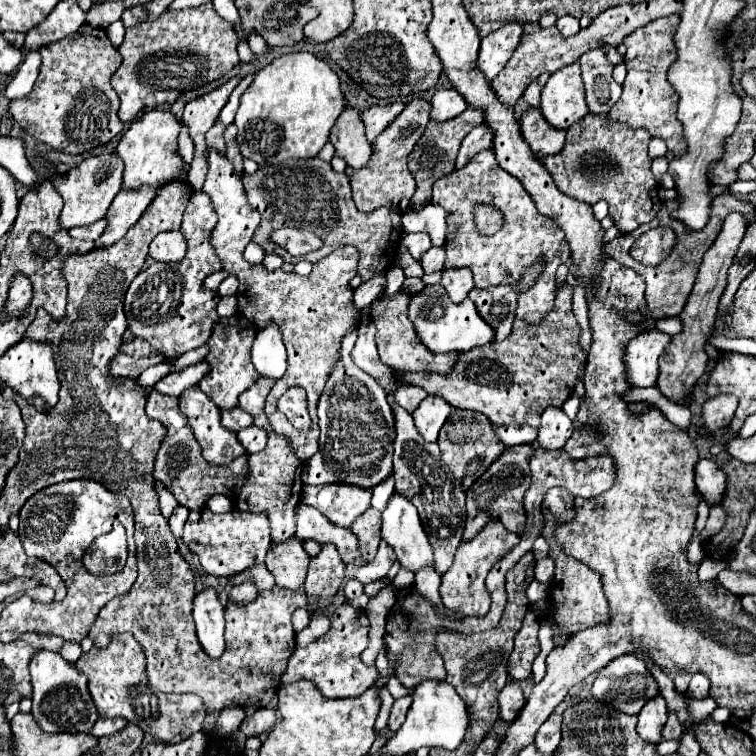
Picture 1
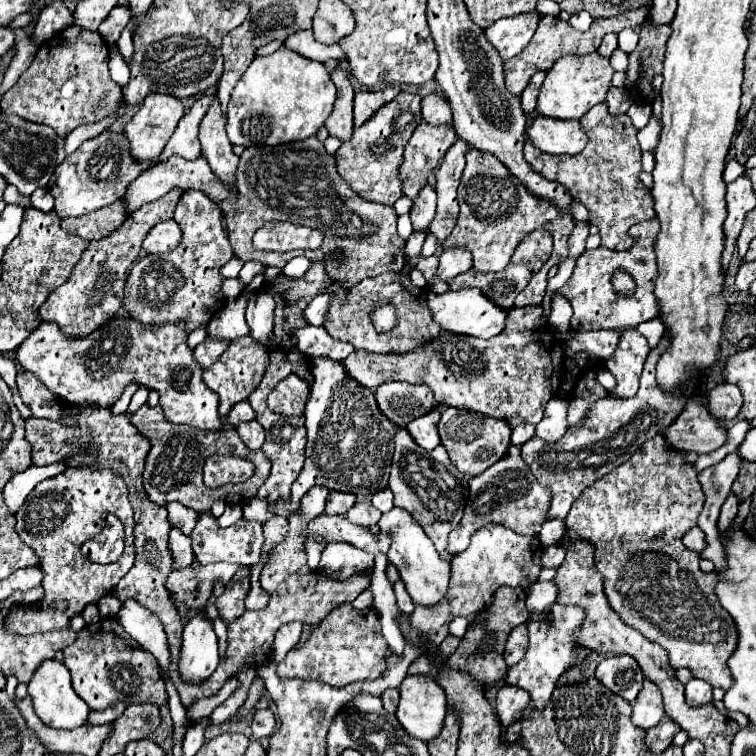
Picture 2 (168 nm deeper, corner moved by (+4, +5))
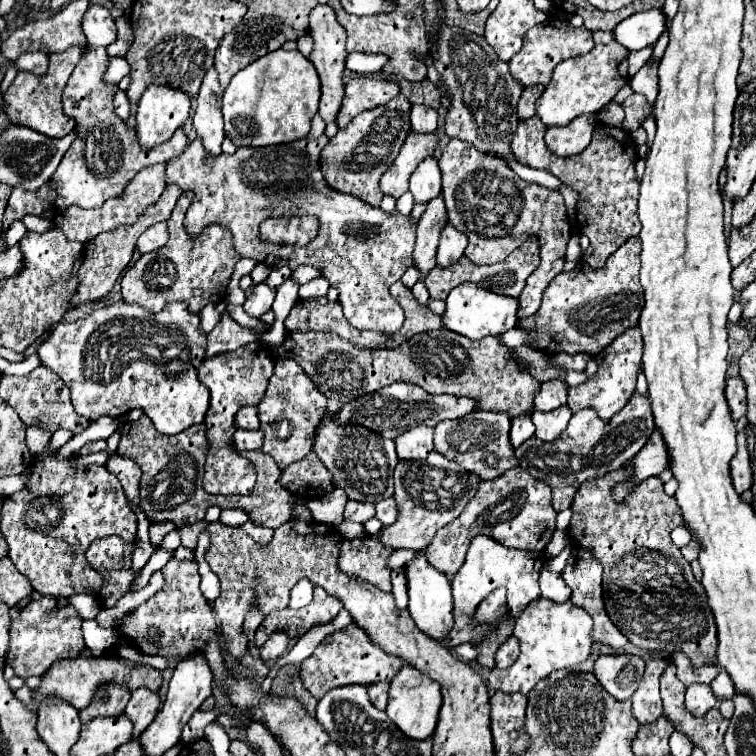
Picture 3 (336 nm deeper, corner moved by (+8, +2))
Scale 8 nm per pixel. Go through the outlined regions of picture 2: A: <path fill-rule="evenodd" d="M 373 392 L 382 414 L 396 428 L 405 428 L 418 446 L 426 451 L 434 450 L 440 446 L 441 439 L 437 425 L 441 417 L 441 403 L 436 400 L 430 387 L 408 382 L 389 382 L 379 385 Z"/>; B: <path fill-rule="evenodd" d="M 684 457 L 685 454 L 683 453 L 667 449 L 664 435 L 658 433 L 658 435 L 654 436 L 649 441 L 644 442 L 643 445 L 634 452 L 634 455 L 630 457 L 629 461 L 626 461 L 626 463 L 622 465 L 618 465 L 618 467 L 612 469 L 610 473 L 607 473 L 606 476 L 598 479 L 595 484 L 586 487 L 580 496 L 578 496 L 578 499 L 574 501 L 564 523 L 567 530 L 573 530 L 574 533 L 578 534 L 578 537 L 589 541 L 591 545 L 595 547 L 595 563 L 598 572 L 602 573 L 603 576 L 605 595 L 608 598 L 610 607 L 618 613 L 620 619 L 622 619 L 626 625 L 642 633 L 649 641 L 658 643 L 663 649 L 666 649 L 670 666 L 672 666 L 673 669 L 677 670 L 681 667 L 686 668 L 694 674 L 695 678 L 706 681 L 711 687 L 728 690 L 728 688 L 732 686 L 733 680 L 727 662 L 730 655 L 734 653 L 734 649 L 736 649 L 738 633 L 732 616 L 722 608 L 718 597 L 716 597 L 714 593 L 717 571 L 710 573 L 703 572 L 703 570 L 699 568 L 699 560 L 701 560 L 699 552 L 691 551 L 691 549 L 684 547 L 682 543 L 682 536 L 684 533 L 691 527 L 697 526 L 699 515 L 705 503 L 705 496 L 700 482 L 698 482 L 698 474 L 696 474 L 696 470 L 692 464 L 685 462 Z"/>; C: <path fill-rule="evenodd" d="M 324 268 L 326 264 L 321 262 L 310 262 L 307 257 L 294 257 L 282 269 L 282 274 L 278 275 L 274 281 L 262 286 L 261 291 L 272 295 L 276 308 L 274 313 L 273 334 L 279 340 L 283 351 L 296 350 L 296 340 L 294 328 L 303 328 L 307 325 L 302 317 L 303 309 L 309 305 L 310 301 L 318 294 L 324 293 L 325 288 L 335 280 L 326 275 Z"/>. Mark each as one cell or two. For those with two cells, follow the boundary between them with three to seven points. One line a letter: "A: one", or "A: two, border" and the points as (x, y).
A: two, border (439, 408), (433, 408), (425, 414), (414, 418), (405, 427)
B: one
C: two, border (311, 263), (302, 276), (292, 277), (282, 274)

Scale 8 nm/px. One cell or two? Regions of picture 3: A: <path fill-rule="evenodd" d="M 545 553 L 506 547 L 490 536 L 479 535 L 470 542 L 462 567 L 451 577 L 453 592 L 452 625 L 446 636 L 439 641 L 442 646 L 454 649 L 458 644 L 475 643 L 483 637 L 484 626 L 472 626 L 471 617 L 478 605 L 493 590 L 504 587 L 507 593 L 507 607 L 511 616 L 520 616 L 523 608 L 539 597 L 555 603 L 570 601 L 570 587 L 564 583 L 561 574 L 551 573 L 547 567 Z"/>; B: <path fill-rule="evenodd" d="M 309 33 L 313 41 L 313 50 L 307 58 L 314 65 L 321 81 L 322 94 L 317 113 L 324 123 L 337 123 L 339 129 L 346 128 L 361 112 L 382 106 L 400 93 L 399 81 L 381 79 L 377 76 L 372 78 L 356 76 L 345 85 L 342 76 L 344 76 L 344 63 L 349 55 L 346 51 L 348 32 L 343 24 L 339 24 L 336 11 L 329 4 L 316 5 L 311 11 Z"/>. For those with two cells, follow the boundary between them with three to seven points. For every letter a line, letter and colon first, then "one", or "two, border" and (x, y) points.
A: two, border (545, 566), (539, 571), (539, 596)
B: two, border (345, 85), (341, 105), (336, 116), (337, 122)

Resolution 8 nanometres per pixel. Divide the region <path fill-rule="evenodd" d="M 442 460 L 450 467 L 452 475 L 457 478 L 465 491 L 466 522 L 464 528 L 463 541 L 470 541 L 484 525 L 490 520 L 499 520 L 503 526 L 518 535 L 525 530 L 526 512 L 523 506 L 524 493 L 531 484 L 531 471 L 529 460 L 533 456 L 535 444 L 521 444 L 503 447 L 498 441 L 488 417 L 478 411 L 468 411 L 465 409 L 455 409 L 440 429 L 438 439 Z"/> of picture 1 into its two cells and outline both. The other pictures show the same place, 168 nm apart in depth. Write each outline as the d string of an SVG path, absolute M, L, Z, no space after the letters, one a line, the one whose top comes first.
M455 409L440 429L438 439L442 460L450 467L462 491L468 490L474 482L486 473L490 464L502 454L505 447L498 441L488 417L478 411Z
M521 444L505 447L502 454L490 464L468 490L465 491L466 522L463 541L470 541L490 520L499 520L503 526L518 535L525 530L526 512L523 506L524 493L531 484L529 460L533 456L535 444Z

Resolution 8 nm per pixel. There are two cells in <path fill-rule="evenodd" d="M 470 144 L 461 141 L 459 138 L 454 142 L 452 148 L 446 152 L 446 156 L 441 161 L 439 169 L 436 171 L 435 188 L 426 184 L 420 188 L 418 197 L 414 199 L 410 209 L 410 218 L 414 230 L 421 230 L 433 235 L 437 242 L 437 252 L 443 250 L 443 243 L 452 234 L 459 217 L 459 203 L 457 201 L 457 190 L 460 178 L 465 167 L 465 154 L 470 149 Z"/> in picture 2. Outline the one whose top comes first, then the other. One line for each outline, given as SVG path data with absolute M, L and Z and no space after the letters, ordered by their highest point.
M457 138L436 171L437 204L427 234L436 238L438 253L443 250L443 243L452 234L459 217L457 190L465 167L465 154L470 147L466 141Z
M426 184L420 188L418 197L413 200L410 209L410 218L414 230L427 232L430 222L433 221L437 204L437 194L434 187Z

